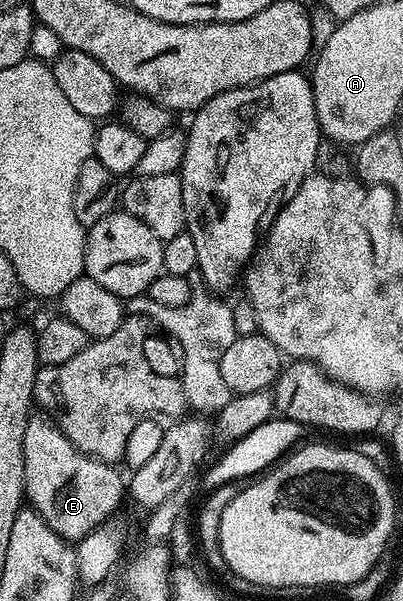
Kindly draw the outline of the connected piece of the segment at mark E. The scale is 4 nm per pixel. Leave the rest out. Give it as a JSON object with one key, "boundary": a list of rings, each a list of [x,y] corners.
{"boundary":[[[30,417],[23,436],[25,497],[60,538],[76,544],[118,513],[121,501],[127,498],[127,482],[124,477],[121,479],[116,465],[84,454],[67,440],[52,418],[41,417]]]}

